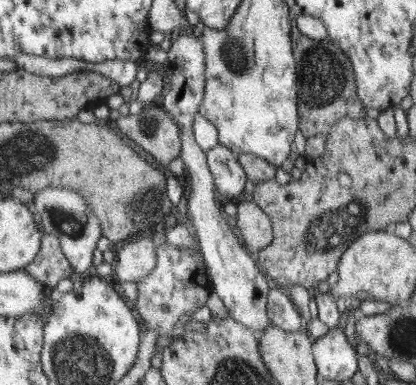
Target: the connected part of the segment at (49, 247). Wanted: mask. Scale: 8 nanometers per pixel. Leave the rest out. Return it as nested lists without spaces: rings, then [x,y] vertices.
[[[45,234],[42,238],[41,253],[25,267],[25,270],[36,281],[40,280],[46,287],[54,290],[60,279],[69,277],[68,271],[54,271],[64,269],[66,260],[59,237],[56,234]]]

